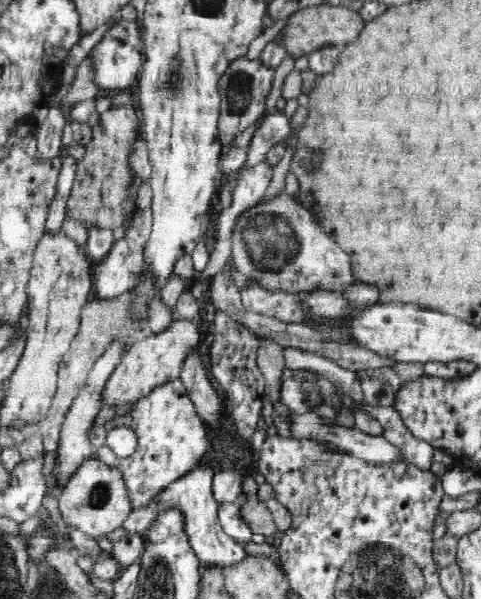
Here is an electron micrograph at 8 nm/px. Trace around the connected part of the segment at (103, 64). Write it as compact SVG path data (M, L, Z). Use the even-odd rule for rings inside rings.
M120 20L88 53L89 63L91 63L91 83L96 85L101 93L104 90L124 89L137 84L144 59L144 42L138 28L137 20L131 22Z

